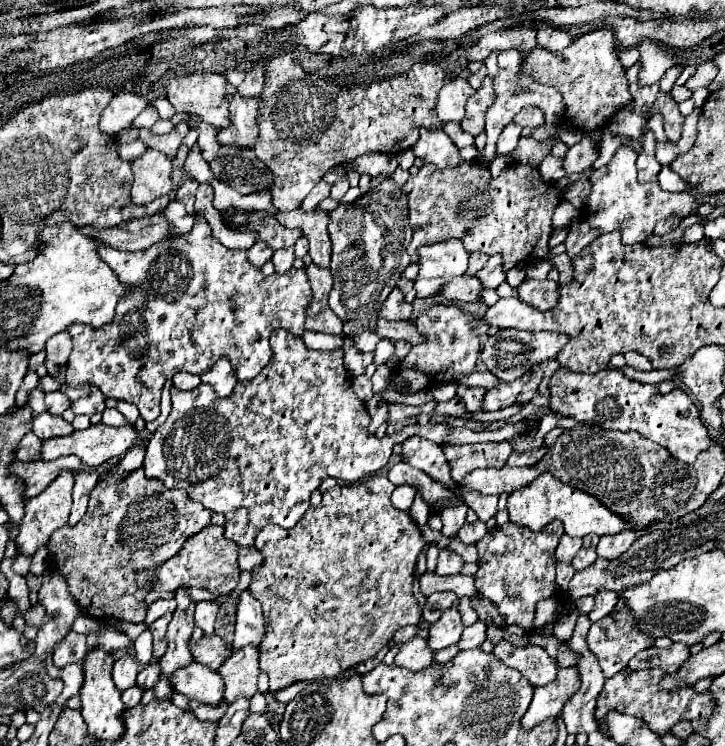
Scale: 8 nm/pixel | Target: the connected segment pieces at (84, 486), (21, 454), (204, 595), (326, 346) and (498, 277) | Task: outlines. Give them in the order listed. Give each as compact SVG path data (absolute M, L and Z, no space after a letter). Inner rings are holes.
M91 470L91 472L81 472L75 476L75 488L73 488L73 508L69 514L69 522L67 524L77 524L85 510L87 510L87 502L89 502L89 494L93 490L93 486L99 480L99 472Z
M29 432L29 434L25 434L25 438L19 442L19 446L17 446L17 458L21 460L21 462L35 462L35 460L41 460L41 440L33 434L33 432Z
M189 587L187 589L189 596L194 602L200 602L203 600L217 600L221 603L227 601L228 596L227 595L214 595L208 592L205 589L198 589L195 587Z
M306 330L301 338L313 350L337 350L337 348L341 348L341 336Z
M491 256L487 260L487 264L479 270L477 278L481 278L481 282L485 282L485 288L497 288L501 282L505 282L505 268L503 268L503 258Z

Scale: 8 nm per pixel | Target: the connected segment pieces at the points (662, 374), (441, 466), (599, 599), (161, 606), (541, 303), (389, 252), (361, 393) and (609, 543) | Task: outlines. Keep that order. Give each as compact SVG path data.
M625 366L619 369L624 375L630 379L640 381L647 384L657 384L665 380L675 380L675 372L672 370L656 370L645 372L635 370L631 367Z
M411 436L403 442L403 460L409 462L413 468L423 470L439 484L451 482L451 466L441 450L439 444L429 442L419 436Z
M601 590L601 592L595 596L595 606L593 606L593 610L589 612L589 618L591 618L593 622L597 622L599 618L611 614L611 610L613 610L615 604L617 604L617 598L619 598L619 596L617 596L615 592L611 592L611 590Z
M158 599L148 606L144 623L147 626L150 626L155 620L163 616L165 613L173 611L173 599Z
M525 280L519 288L517 294L523 302L527 302L529 306L547 312L551 308L557 306L559 302L559 284L553 280Z
M387 178L367 194L359 196L351 206L339 204L329 212L329 236L333 242L331 274L333 290L329 308L343 320L343 336L351 336L359 350L373 352L379 338L369 338L369 322L379 318L377 310L387 294L395 288L403 270L409 266L407 246L411 242L407 196Z
M365 374L351 378L351 386L356 395L364 402L374 396L372 382Z
M625 530L625 532L613 534L613 536L603 536L597 544L597 554L605 560L615 560L631 546L631 542L635 538L637 538L635 530Z

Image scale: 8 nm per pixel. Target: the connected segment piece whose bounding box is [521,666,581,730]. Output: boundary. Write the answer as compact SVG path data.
M559 666L559 674L549 686L535 688L533 700L521 718L521 730L531 730L545 718L557 718L563 710L563 704L577 692L579 684L581 680L575 666L573 668Z

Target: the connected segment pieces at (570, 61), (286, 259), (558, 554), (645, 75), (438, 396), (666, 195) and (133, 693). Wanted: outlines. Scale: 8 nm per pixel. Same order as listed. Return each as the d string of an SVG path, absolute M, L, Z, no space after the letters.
M609 28L579 36L567 50L563 50L563 54L551 54L545 48L529 52L523 56L523 72L533 74L533 78L543 84L555 86L563 94L563 102L567 106L565 120L569 120L579 130L605 128L611 116L631 102L625 68L619 64L615 38Z
M281 248L281 250L275 250L275 254L273 254L273 258L271 258L271 262L275 264L275 272L281 272L281 274L293 268L293 260L295 260L293 248Z
M567 534L561 536L561 542L555 550L555 558L557 562L565 562L565 564L571 564L573 556L579 552L581 548L581 538L569 538Z
M645 40L639 44L639 64L639 86L651 86L659 82L671 66L675 66L675 58L667 54L659 44Z
M451 382L451 384L441 384L441 386L433 388L433 398L435 398L437 402L447 402L447 400L451 400L451 398L455 396L455 390L457 390L457 384L455 384L455 382Z
M623 144L607 166L595 170L591 174L591 192L587 198L587 224L599 234L619 230L623 244L641 244L647 236L651 236L655 224L667 216L695 216L701 202L687 190L683 192L667 192L659 186L657 180L653 182L639 182L637 168L635 168L635 150L629 144Z
M137 686L125 690L125 692L123 692L123 704L125 704L127 708L135 708L135 706L139 704L139 700L141 700L141 694L143 694L143 692L141 692Z

